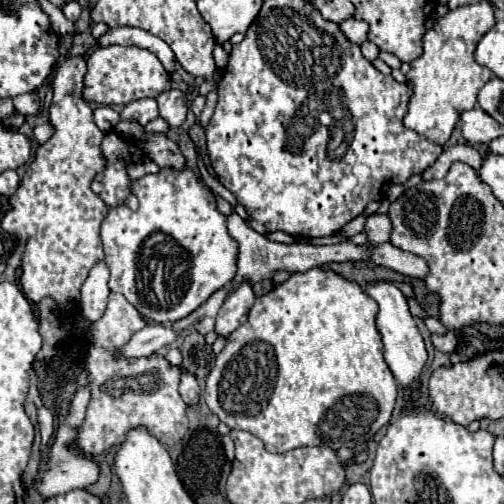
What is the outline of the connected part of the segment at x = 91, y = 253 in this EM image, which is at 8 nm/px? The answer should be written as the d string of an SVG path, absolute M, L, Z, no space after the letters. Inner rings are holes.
M69 56L55 70L53 78L53 102L49 108L49 120L55 126L55 134L37 148L35 158L27 166L27 172L21 178L17 192L9 198L11 210L3 216L1 228L5 232L13 232L27 240L23 252L23 274L21 288L27 300L39 302L43 298L53 298L61 312L73 312L79 300L79 288L87 278L87 272L93 264L103 258L103 244L99 238L99 226L107 214L107 204L91 192L91 180L95 172L101 172L107 166L107 158L103 156L99 144L103 142L103 132L93 122L93 110L87 100L83 100L83 76L87 74L87 58L85 56Z

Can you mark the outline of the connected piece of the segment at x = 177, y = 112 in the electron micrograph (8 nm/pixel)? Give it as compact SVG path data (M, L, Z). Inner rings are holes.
M171 88L167 92L161 92L157 98L159 104L159 114L169 126L181 126L187 114L187 98L181 90Z

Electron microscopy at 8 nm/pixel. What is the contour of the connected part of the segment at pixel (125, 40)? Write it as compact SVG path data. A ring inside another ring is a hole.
M117 26L117 28L109 28L101 38L97 38L99 46L113 46L113 44L121 44L121 46L139 46L145 48L149 52L153 52L161 64L165 66L167 72L175 70L175 58L171 48L157 36L141 30L141 28L131 28L131 26Z

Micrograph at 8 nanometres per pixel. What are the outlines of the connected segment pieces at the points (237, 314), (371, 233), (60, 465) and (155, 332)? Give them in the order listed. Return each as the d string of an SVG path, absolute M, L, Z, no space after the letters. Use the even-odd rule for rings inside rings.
M243 280L243 284L239 284L239 288L235 288L233 294L229 294L223 302L217 314L215 332L221 336L229 336L235 328L243 324L243 320L247 320L251 304L255 304L255 292L251 288L251 282Z
M373 214L365 220L365 234L371 244L383 244L389 240L391 222L387 214Z
M87 386L79 388L71 400L71 410L67 416L59 416L59 428L57 428L57 438L51 446L51 452L49 452L49 464L47 464L47 470L39 474L39 478L35 480L35 488L39 490L39 494L43 498L51 498L51 496L59 496L59 494L67 494L71 490L77 490L77 488L85 488L89 484L93 484L99 476L99 466L95 460L87 460L83 456L79 456L79 452L73 448L73 442L77 440L77 434L79 434L79 426L85 418L85 408L87 408L87 402L91 398L91 390Z
M151 324L145 326L143 330L135 332L135 336L131 336L131 340L123 346L115 350L115 358L143 358L143 356L151 356L157 350L161 350L163 346L171 344L179 334L173 328L165 328L161 324Z

